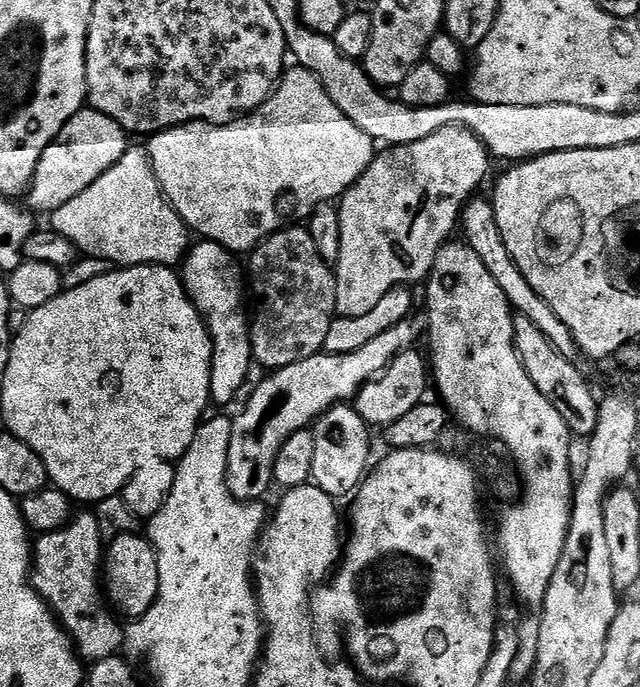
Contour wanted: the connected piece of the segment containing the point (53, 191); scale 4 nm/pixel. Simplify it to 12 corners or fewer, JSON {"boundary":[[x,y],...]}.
{"boundary":[[91,106],[46,146],[27,207],[57,212],[122,158],[129,137]]}

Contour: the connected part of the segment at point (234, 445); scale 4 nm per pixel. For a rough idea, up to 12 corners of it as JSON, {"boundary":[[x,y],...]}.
{"boundary":[[409,318],[278,368],[232,420],[228,491],[260,502],[278,450],[409,351]]}

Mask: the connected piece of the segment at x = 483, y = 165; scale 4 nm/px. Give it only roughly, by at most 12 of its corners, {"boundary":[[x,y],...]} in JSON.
{"boundary":[[465,128],[373,155],[338,201],[336,314],[427,281],[488,176]]}

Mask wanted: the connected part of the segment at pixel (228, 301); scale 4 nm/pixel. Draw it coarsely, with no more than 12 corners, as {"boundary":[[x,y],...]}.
{"boundary":[[213,240],[189,247],[184,289],[212,340],[211,399],[254,368],[246,284]]}

